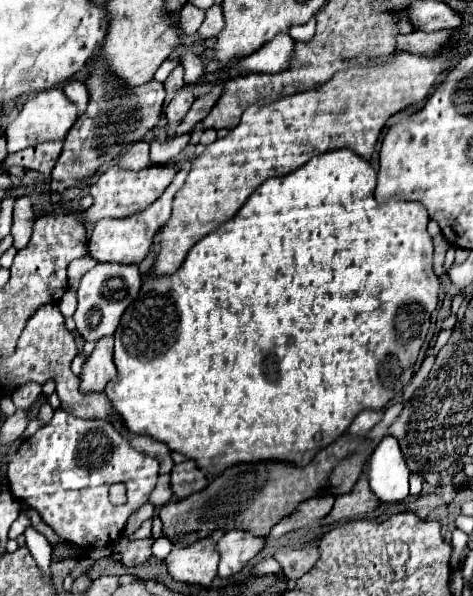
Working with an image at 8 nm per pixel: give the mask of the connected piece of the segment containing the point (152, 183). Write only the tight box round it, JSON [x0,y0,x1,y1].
[84,165,178,223]

